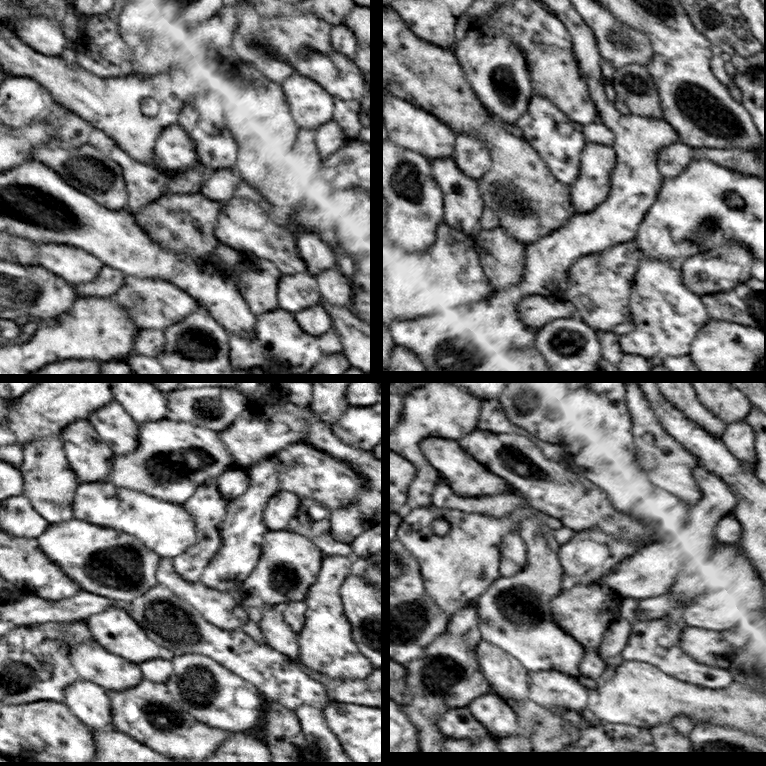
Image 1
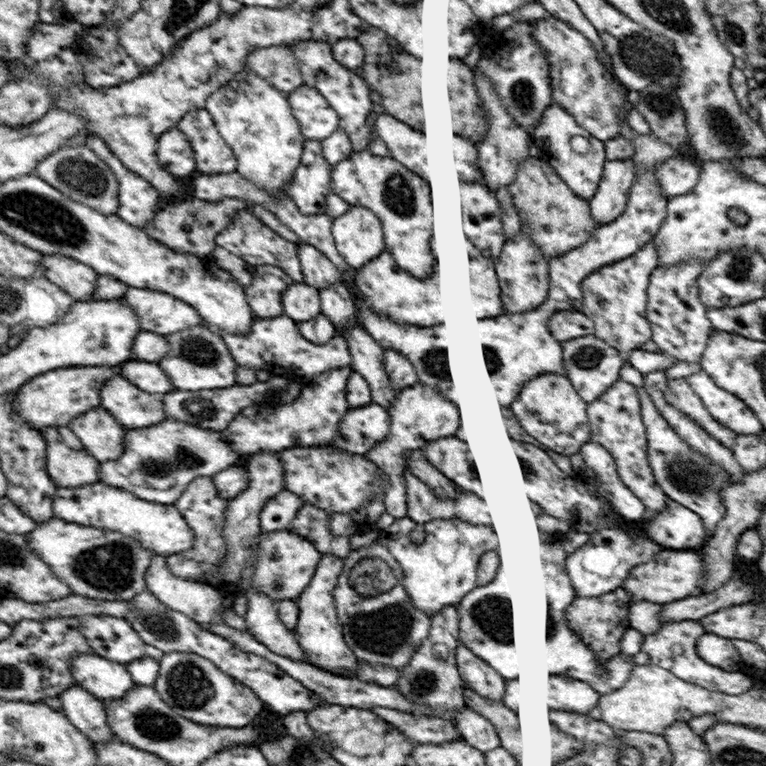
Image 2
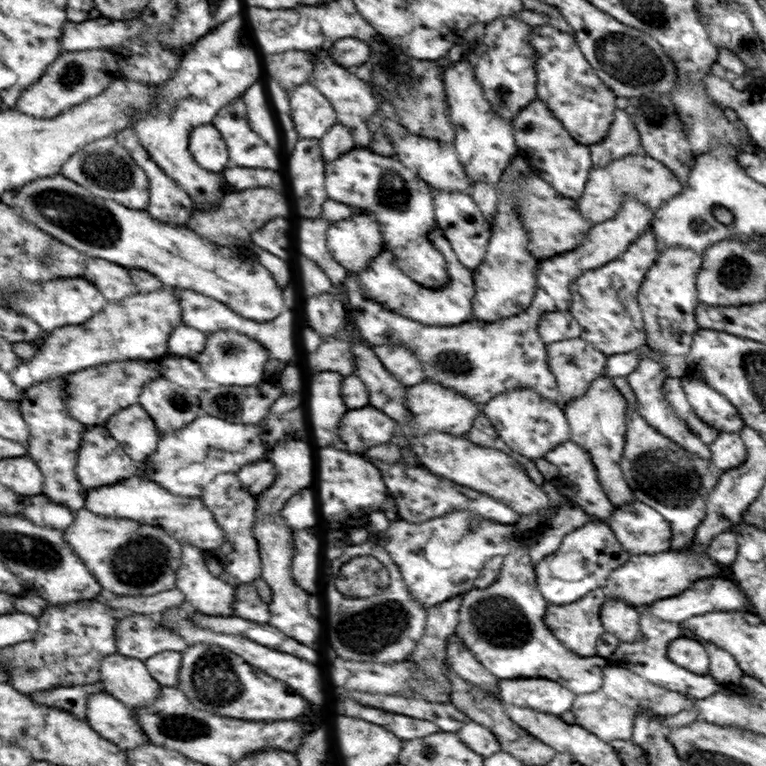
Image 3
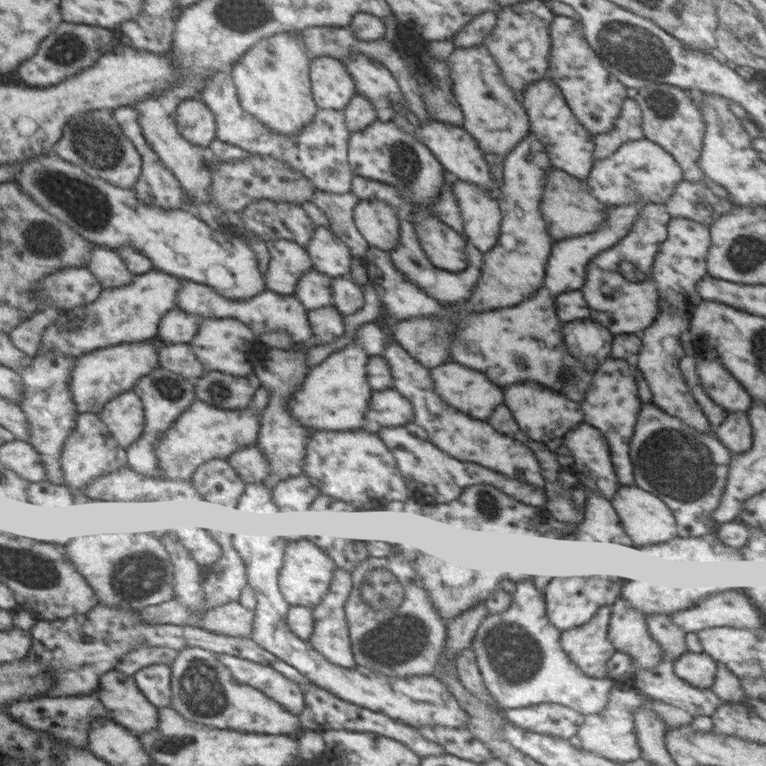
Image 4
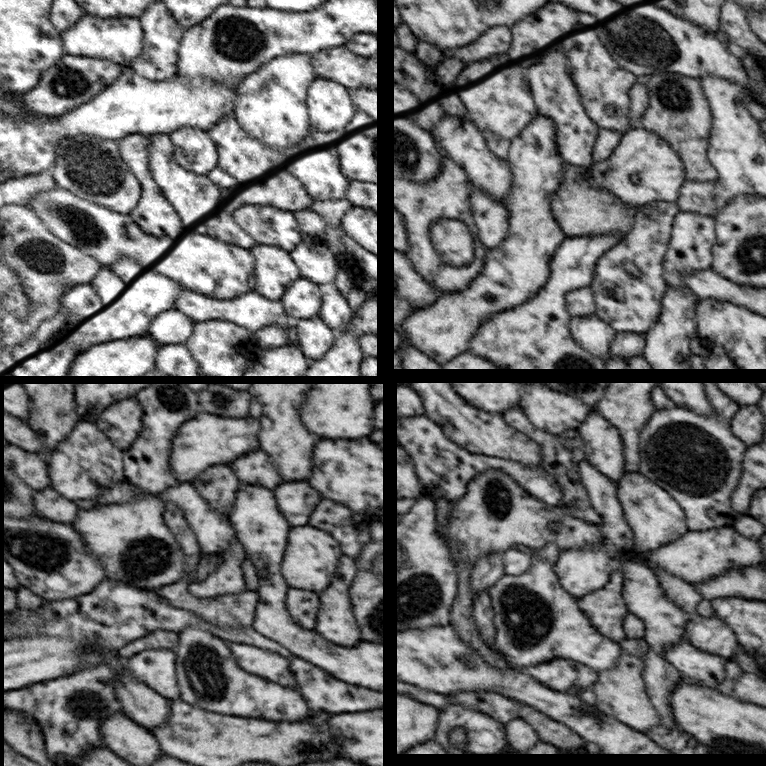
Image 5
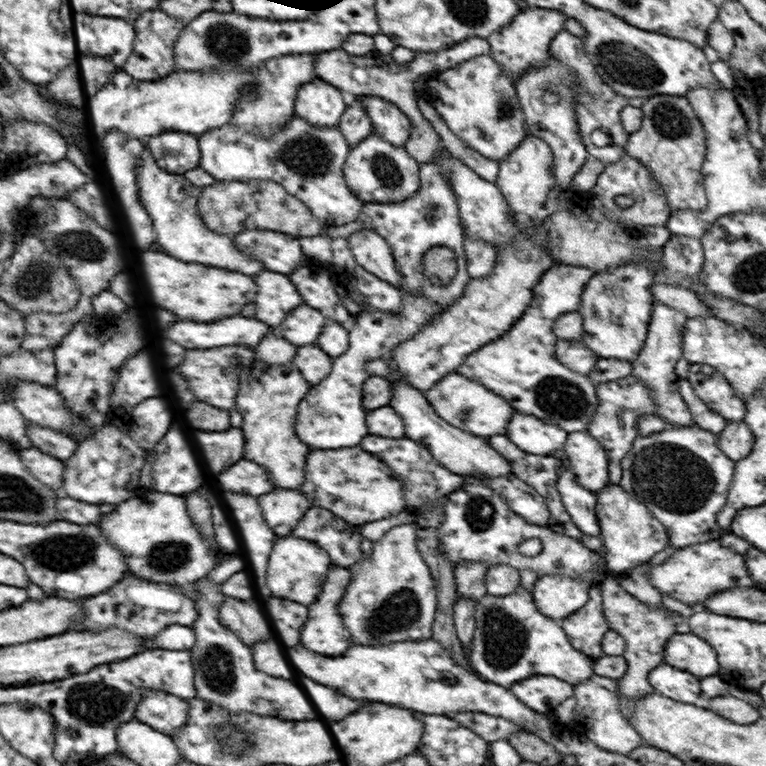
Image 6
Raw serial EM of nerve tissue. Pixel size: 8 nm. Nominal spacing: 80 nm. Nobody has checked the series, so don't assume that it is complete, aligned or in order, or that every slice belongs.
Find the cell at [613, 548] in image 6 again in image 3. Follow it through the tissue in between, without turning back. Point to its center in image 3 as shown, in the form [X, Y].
[642, 531]

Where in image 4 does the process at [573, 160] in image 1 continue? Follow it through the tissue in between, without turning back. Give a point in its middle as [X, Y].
[570, 147]

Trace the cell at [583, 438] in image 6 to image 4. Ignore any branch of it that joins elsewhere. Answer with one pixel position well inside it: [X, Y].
[593, 464]

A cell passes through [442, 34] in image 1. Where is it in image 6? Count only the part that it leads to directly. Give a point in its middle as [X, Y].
[446, 4]

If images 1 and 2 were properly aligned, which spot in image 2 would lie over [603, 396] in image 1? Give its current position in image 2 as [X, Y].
[615, 412]

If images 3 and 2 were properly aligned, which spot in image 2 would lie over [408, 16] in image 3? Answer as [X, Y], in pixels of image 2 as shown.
[408, 15]

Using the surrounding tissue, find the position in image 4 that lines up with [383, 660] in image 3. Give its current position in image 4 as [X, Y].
[401, 680]

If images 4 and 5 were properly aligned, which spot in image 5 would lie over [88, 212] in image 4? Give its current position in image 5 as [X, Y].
[85, 233]

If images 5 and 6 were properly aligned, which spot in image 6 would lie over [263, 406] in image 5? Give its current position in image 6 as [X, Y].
[245, 420]

